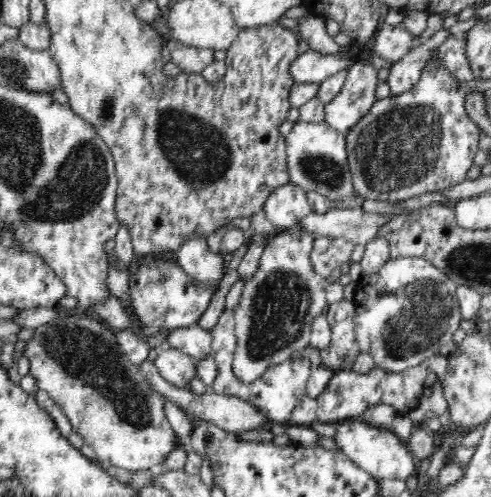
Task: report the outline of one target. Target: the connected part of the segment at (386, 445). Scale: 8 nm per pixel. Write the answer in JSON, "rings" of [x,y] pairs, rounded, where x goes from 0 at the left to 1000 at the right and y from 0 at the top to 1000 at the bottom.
{"rings":[[[733,843],[705,845],[684,851],[682,891],[688,905],[705,913],[713,926],[721,928],[737,946],[754,952],[770,968],[782,964],[815,964],[827,968],[843,954],[855,954],[843,946],[835,905],[827,891],[815,887],[802,869],[774,865]]]}

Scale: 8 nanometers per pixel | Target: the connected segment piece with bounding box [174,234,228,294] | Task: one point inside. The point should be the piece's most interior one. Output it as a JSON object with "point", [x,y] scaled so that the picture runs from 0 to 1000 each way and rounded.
{"point":[395,517]}

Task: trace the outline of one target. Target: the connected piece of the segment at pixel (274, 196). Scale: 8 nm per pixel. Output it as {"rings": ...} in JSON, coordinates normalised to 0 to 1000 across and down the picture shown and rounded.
{"rings":[[[597,368],[566,374],[542,398],[536,423],[542,429],[542,441],[566,467],[601,461],[607,457],[607,447],[635,427],[625,388]]]}

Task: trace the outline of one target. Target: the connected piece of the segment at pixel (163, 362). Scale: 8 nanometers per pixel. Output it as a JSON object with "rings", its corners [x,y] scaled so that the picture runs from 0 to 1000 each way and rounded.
{"rings":[[[350,698],[324,702],[322,716],[312,728],[330,761],[354,777],[379,779],[387,765],[401,757],[401,726],[367,702]]]}

